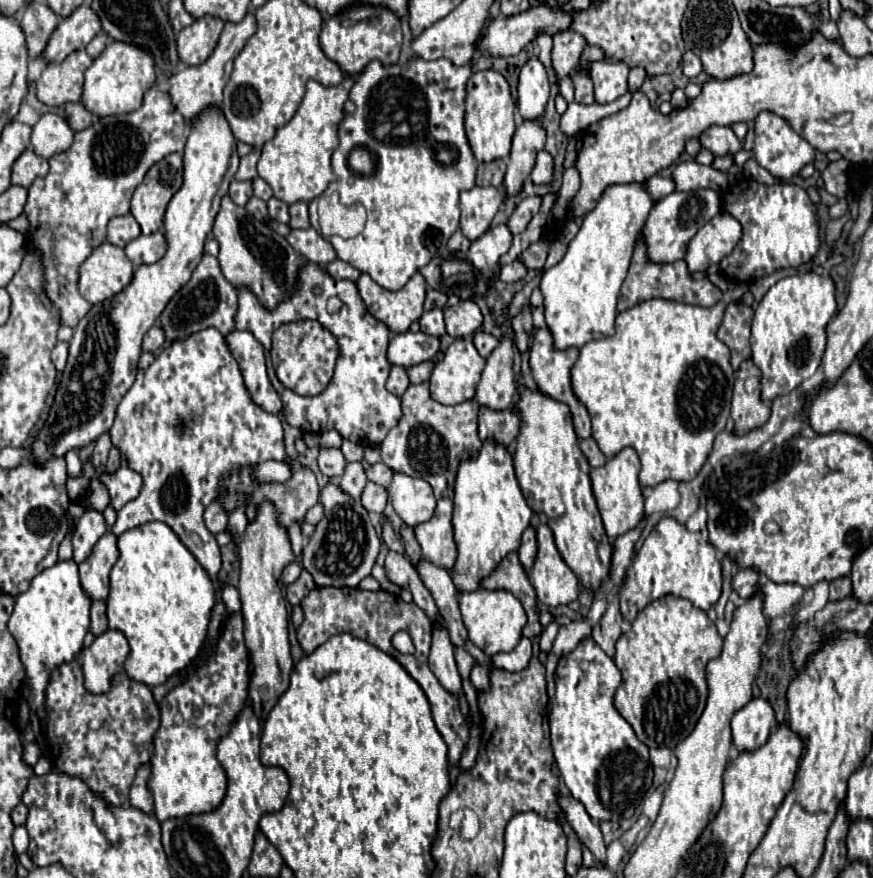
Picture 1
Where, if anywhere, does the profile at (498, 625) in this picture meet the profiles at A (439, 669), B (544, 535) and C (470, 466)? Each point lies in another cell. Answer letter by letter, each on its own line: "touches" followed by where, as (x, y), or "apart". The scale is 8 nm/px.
A: apart
B: apart
C: touches (469, 591)

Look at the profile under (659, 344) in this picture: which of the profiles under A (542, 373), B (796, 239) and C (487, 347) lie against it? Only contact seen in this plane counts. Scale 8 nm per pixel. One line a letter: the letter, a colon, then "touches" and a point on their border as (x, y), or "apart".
A: touches (578, 397)
B: touches (739, 281)
C: apart

